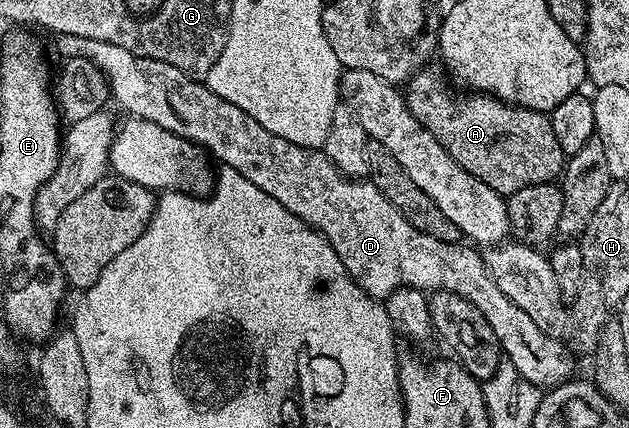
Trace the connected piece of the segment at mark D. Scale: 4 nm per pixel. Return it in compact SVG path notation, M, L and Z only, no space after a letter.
M61 34L58 35L57 42L59 42L60 52L63 53L65 57L84 58L85 61L91 62L87 64L90 64L94 69L102 72L104 78L107 79L107 89L113 102L116 102L121 109L128 110L126 112L128 115L149 120L153 124L157 124L161 128L165 128L169 132L181 136L185 140L194 142L196 146L206 151L212 159L220 158L220 163L222 163L223 166L228 166L237 172L241 172L241 176L245 176L245 180L249 180L251 186L261 188L261 192L269 192L269 196L273 196L273 200L277 200L277 204L289 208L289 212L293 212L293 216L297 216L304 224L314 228L316 232L318 232L318 234L320 234L320 236L322 236L323 239L333 248L333 252L337 252L341 264L345 264L345 268L349 272L351 279L353 279L354 282L370 296L370 298L386 300L394 290L401 288L402 286L412 286L413 288L417 288L424 292L434 292L436 290L453 292L457 296L469 300L473 304L473 308L477 308L481 312L481 316L485 316L485 320L489 320L489 324L493 328L493 336L497 336L500 351L505 355L506 361L511 362L513 368L517 368L517 372L521 372L521 376L525 376L525 380L529 380L529 384L533 384L540 388L550 388L553 386L560 386L563 382L568 381L568 379L572 377L572 355L565 349L564 343L554 338L550 338L545 332L541 332L541 328L537 328L537 324L533 324L533 319L531 319L524 310L517 308L517 304L513 304L513 300L509 300L509 296L505 296L505 292L501 292L501 288L497 288L493 276L489 276L487 265L483 263L483 254L480 253L474 245L460 244L459 242L442 242L433 236L425 236L425 232L417 232L417 228L413 228L409 224L409 220L405 220L405 216L401 216L401 212L397 212L397 208L393 208L393 204L389 204L389 200L385 200L383 193L381 193L380 190L371 183L371 181L345 177L345 175L331 163L329 156L324 154L322 149L314 150L308 146L293 144L281 136L273 136L265 128L261 128L261 124L257 124L257 120L253 120L253 116L249 116L249 112L241 112L241 108L237 108L237 104L229 104L229 100L217 96L217 92L213 92L207 87L206 81L200 80L198 77L186 74L185 72L181 72L181 68L173 68L173 64L165 64L161 60L153 60L152 58L142 58L133 52L129 52L129 48L121 48L113 40L102 42L101 39L95 37L99 36L73 36L72 34Z

